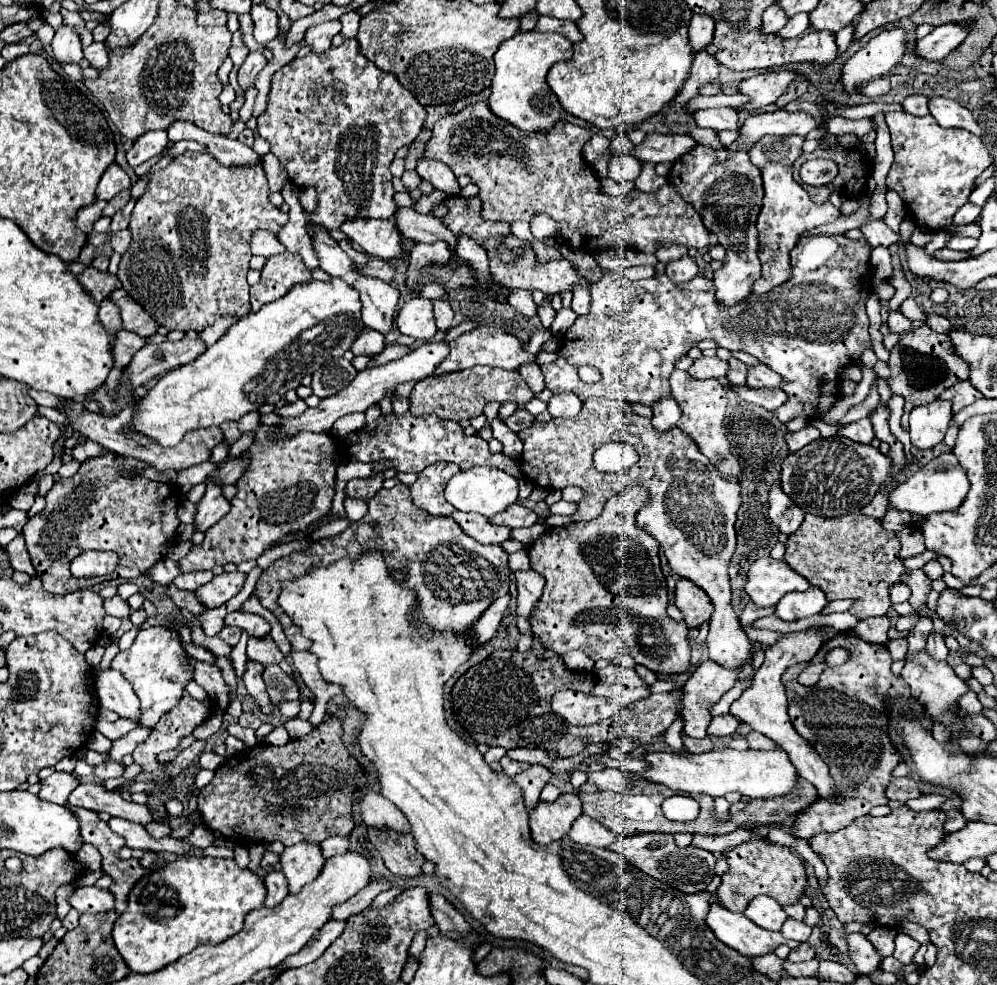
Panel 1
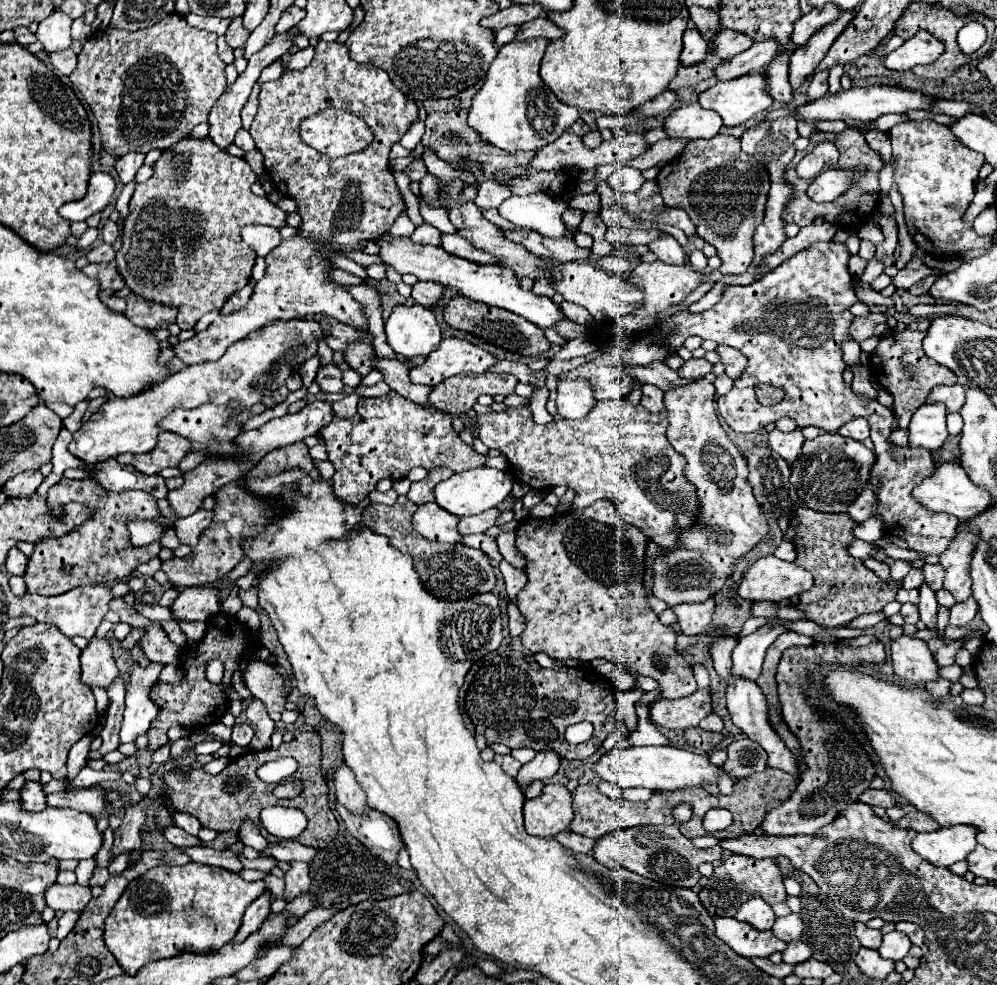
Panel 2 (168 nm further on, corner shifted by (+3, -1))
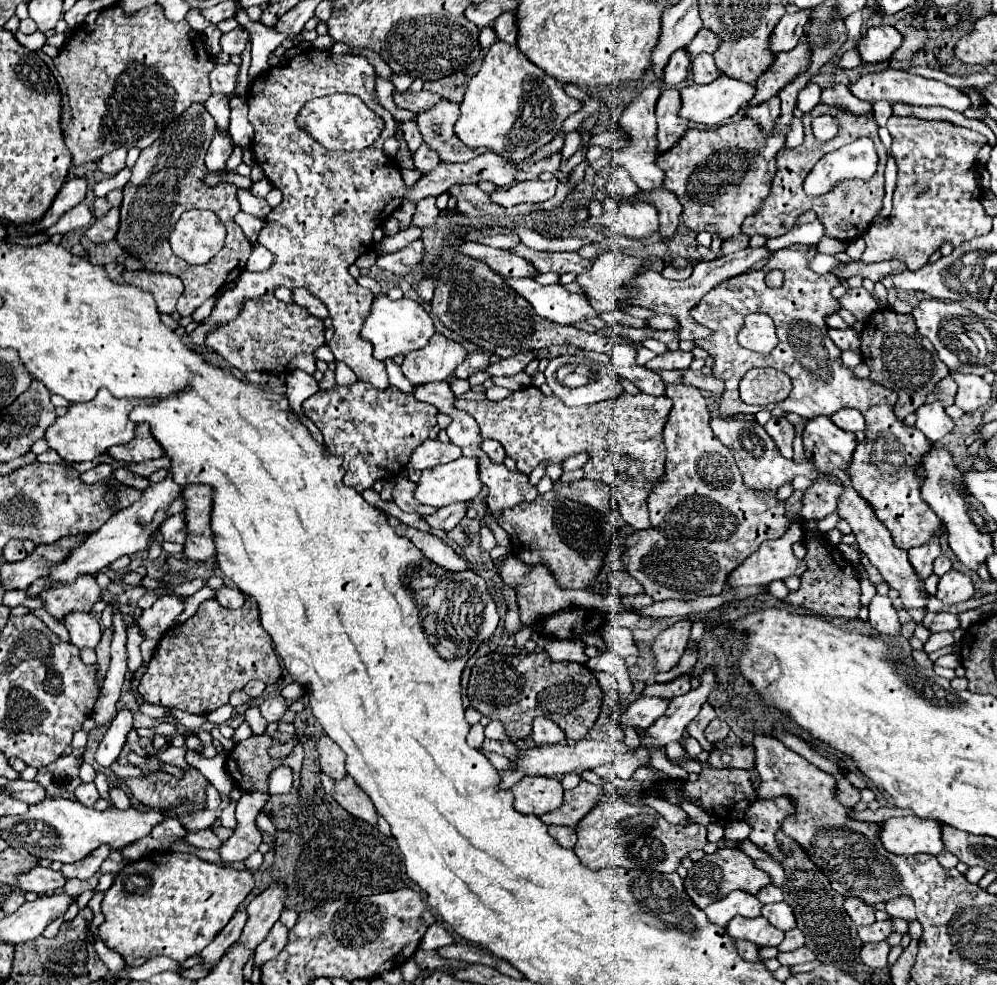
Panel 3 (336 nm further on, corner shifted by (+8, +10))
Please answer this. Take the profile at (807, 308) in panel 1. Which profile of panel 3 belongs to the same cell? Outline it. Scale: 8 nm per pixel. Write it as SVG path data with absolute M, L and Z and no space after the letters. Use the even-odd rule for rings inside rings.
M792 245L792 247L786 247L786 249L778 249L776 253L772 253L772 257L770 257L770 261L766 263L764 269L760 269L760 271L748 271L748 273L742 273L738 277L732 277L732 279L724 281L722 285L718 285L710 293L706 293L704 299L700 301L700 305L692 309L692 317L702 327L708 327L710 331L716 333L714 341L694 341L694 343L696 346L707 350L708 354L714 358L712 373L716 377L720 377L720 379L726 381L726 391L724 391L722 401L720 401L720 415L722 417L732 417L732 415L738 415L738 413L750 413L750 415L754 415L754 413L758 413L763 408L746 405L740 399L740 393L738 393L740 379L752 367L774 367L774 369L784 371L792 379L794 389L792 389L790 397L780 403L784 411L798 413L804 419L812 419L812 417L818 417L818 415L828 415L830 417L830 415L836 413L836 409L842 409L842 407L854 407L854 409L862 411L866 423L866 428L864 429L866 444L858 444L854 455L852 455L852 463L850 463L850 469L848 469L852 485L872 505L872 509L874 509L876 517L880 519L880 523L892 533L894 545L898 549L906 549L908 551L912 547L920 547L920 545L928 543L928 539L932 535L936 535L938 531L942 531L942 521L930 509L930 505L926 505L926 501L922 501L922 497L920 497L920 483L922 483L922 479L916 473L920 457L930 449L930 441L926 439L926 435L922 435L922 431L918 431L916 427L904 425L894 415L894 403L896 403L894 389L886 389L886 387L874 383L872 379L858 379L852 373L852 369L848 369L848 367L842 365L842 361L840 361L840 349L828 337L828 327L824 323L824 317L828 313L840 309L838 301L830 293L832 287L840 285L840 281L838 281L836 275L816 275L814 271L810 271L808 263L812 261L814 255L816 255L814 247ZM774 269L778 269L778 271L784 273L784 285L780 289L774 289L774 287L766 285L766 275L770 271L774 271ZM748 313L766 313L766 315L772 317L772 321L776 325L776 335L780 339L780 343L774 347L772 353L762 355L762 353L750 351L750 349L744 349L736 341L736 335L742 329L744 317Z

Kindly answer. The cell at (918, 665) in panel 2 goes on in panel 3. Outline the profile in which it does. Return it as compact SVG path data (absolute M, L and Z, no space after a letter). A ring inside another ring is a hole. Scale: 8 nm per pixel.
M874 595L868 603L868 623L882 635L896 635L900 631L900 621L892 599L888 595Z

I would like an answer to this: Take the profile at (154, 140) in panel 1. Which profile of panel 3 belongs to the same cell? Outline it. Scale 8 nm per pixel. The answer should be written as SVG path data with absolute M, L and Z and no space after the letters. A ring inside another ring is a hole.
M116 149L114 153L108 153L98 161L98 169L104 175L116 175L120 169L124 169L124 161L126 161L126 149Z

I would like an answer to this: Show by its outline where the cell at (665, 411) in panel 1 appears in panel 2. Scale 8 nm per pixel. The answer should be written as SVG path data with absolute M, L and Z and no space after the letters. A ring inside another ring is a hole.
M643 384L641 386L643 398L641 398L641 406L647 408L649 412L663 412L665 404L663 404L663 390L651 384Z

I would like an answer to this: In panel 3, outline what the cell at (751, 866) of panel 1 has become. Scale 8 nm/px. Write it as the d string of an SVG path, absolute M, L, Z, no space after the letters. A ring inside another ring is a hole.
M722 847L722 849L716 849L716 853L704 855L700 861L694 863L694 867L688 871L688 877L684 879L684 889L686 889L688 897L694 901L694 905L704 909L712 901L718 901L718 899L726 897L730 891L740 889L740 891L756 895L768 883L770 883L770 877L764 871L756 869L748 855L744 855L736 847L734 849Z

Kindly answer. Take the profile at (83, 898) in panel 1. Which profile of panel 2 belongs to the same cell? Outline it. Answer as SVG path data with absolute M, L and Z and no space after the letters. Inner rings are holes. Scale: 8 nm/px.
M53 884L51 888L47 888L45 892L45 902L47 906L51 906L55 912L77 912L81 914L87 904L93 900L91 896L91 888L89 886L81 886L81 884L73 884L73 886L61 886L61 884Z

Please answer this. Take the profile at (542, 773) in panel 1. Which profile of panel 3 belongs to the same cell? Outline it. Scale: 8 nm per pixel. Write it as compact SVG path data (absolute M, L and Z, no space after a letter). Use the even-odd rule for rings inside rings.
M536 717L532 721L532 741L536 745L550 745L550 743L566 741L566 735L554 721L550 721L546 717Z

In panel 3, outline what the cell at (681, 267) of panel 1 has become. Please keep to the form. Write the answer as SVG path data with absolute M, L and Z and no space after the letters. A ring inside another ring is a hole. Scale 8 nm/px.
M626 199L618 205L612 231L632 239L644 239L658 231L658 211L654 205L640 199Z

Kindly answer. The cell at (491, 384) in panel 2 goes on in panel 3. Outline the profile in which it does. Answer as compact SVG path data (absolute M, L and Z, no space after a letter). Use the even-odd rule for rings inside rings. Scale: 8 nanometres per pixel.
M528 351L528 353L518 353L518 355L514 355L514 357L508 357L508 359L498 361L496 365L486 367L486 371L488 371L492 377L500 377L500 375L512 377L512 375L524 371L524 367L526 367L532 359L536 359L536 353L532 353L532 351Z

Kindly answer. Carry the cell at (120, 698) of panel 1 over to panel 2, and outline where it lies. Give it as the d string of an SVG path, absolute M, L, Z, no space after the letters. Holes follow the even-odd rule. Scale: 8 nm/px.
M91 638L89 646L81 652L81 668L81 680L89 686L97 686L103 690L107 690L119 676L119 668L115 666L113 652L107 640Z

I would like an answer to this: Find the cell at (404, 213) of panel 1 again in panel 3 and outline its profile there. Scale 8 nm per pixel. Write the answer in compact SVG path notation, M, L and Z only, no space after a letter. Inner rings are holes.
M462 243L460 251L474 259L486 261L498 275L504 275L504 277L534 279L538 275L538 271L526 259L516 257L506 249L494 249L482 243Z

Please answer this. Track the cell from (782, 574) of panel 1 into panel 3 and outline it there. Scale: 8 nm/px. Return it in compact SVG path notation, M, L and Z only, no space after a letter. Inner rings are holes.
M792 523L790 531L774 541L766 541L756 549L742 565L738 565L728 583L732 587L740 585L768 585L776 579L786 579L790 575L800 577L806 571L806 563L796 559L792 553L792 543L802 539L802 527Z

